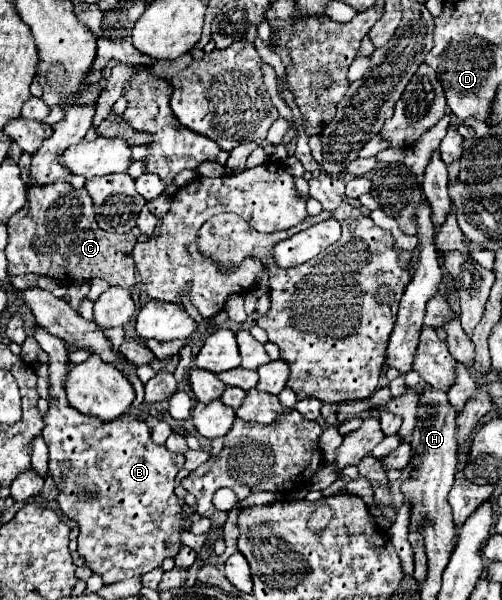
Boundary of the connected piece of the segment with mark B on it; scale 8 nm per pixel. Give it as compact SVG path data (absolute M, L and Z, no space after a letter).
M34 326L34 328L32 328L32 336L34 336L36 342L42 346L42 350L50 356L50 364L48 364L48 368L50 368L50 382L52 382L52 386L50 386L50 396L52 396L54 400L50 402L50 410L48 410L48 414L44 416L42 436L44 436L44 442L48 444L48 448L50 448L50 474L52 474L52 478L54 478L58 490L60 490L60 494L58 494L58 498L56 498L56 500L58 500L58 506L60 506L60 510L62 510L66 516L70 516L72 520L76 520L76 522L78 522L78 528L80 528L80 534L78 534L78 552L80 552L80 556L86 560L86 564L92 568L92 572L94 572L94 574L100 574L100 576L104 578L104 584L114 584L114 582L120 582L120 580L126 580L126 578L142 576L142 574L146 574L146 572L158 568L158 566L162 564L164 558L176 556L176 554L178 554L178 548L180 548L180 544L182 544L182 542L180 542L180 530L190 526L190 522L184 520L184 518L180 516L180 506L182 506L184 502L182 502L180 498L176 498L176 494L174 494L174 478L176 478L176 474L178 474L178 472L182 470L182 466L184 466L184 456L182 456L182 454L172 454L172 452L166 450L166 446L154 444L152 438L150 438L150 428L148 428L144 422L140 422L138 418L134 418L134 416L128 416L128 414L126 414L126 416L120 416L120 418L116 418L116 420L112 420L112 422L104 422L104 420L98 420L98 418L94 418L94 416L88 416L88 414L82 414L82 412L74 410L74 408L66 402L66 392L64 392L66 366L68 366L66 342L64 342L60 336L54 336L54 334L46 332L46 330L40 328L40 326Z

